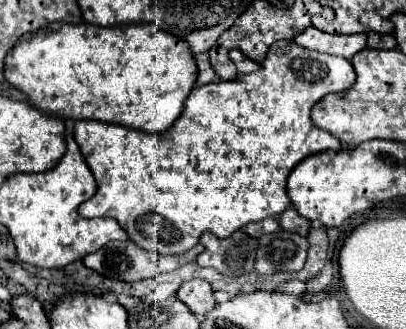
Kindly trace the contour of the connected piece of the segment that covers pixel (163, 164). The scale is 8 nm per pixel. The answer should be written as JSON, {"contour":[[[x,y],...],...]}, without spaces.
{"contour":[[[293,40],[275,42],[269,48],[269,52],[267,52],[265,62],[253,62],[247,56],[243,56],[239,50],[233,50],[231,58],[233,58],[233,62],[235,62],[235,66],[239,70],[237,78],[231,80],[231,82],[215,82],[215,84],[195,86],[191,90],[191,94],[187,96],[183,114],[175,120],[175,124],[171,128],[167,128],[161,134],[139,132],[139,130],[133,130],[133,128],[125,128],[125,126],[119,126],[119,124],[107,124],[107,122],[99,122],[99,120],[79,120],[75,124],[75,142],[79,144],[83,158],[85,158],[87,166],[91,168],[91,172],[93,172],[93,176],[97,180],[95,196],[79,206],[79,214],[83,218],[101,218],[101,216],[115,218],[121,224],[121,228],[129,234],[129,238],[135,244],[143,246],[145,250],[155,250],[155,252],[161,252],[161,254],[179,254],[179,252],[191,250],[199,242],[199,236],[203,232],[213,232],[217,238],[227,238],[235,230],[239,230],[241,226],[245,226],[249,222],[259,222],[259,220],[265,220],[269,216],[279,216],[291,204],[291,200],[287,196],[287,176],[289,176],[289,172],[303,158],[307,158],[311,154],[319,154],[323,150],[335,150],[337,152],[341,148],[341,144],[339,144],[339,140],[335,136],[331,136],[329,132],[325,132],[325,130],[321,130],[317,126],[313,126],[313,122],[309,118],[311,108],[325,94],[343,92],[343,90],[351,88],[353,82],[355,82],[355,70],[351,66],[351,62],[341,58],[341,56],[329,56],[329,54],[313,52],[313,50],[307,50],[303,46],[297,46]]]}

